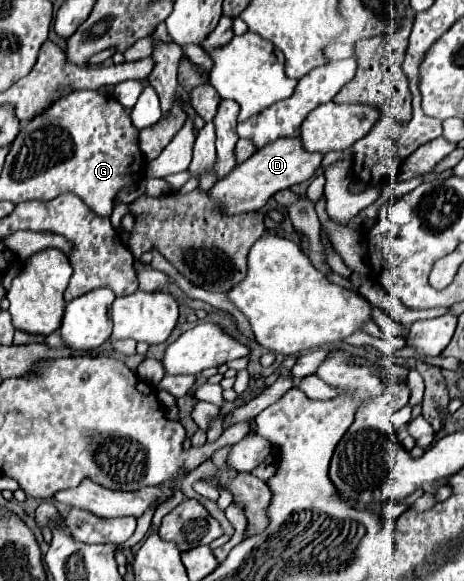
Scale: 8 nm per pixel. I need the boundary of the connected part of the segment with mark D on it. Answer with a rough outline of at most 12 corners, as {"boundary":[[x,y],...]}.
{"boundary":[[299,137],[257,149],[209,189],[223,215],[259,211],[315,175]]}

